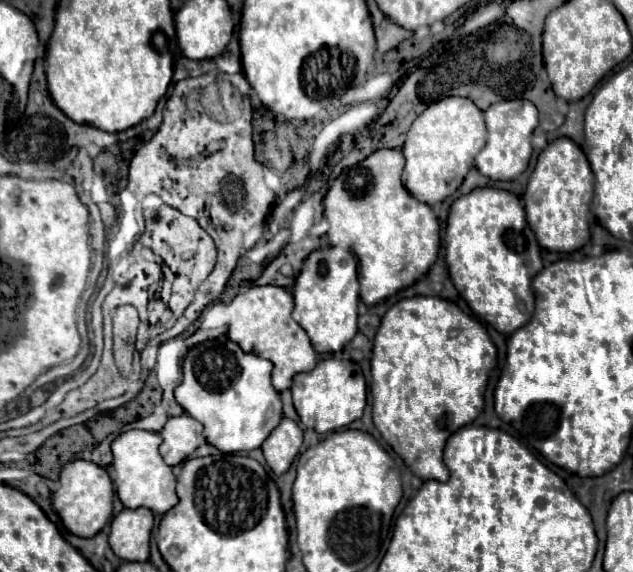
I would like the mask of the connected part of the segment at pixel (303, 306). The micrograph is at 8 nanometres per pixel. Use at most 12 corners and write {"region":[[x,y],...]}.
{"region":[[323,246],[295,284],[293,318],[317,352],[357,332],[357,260]]}

